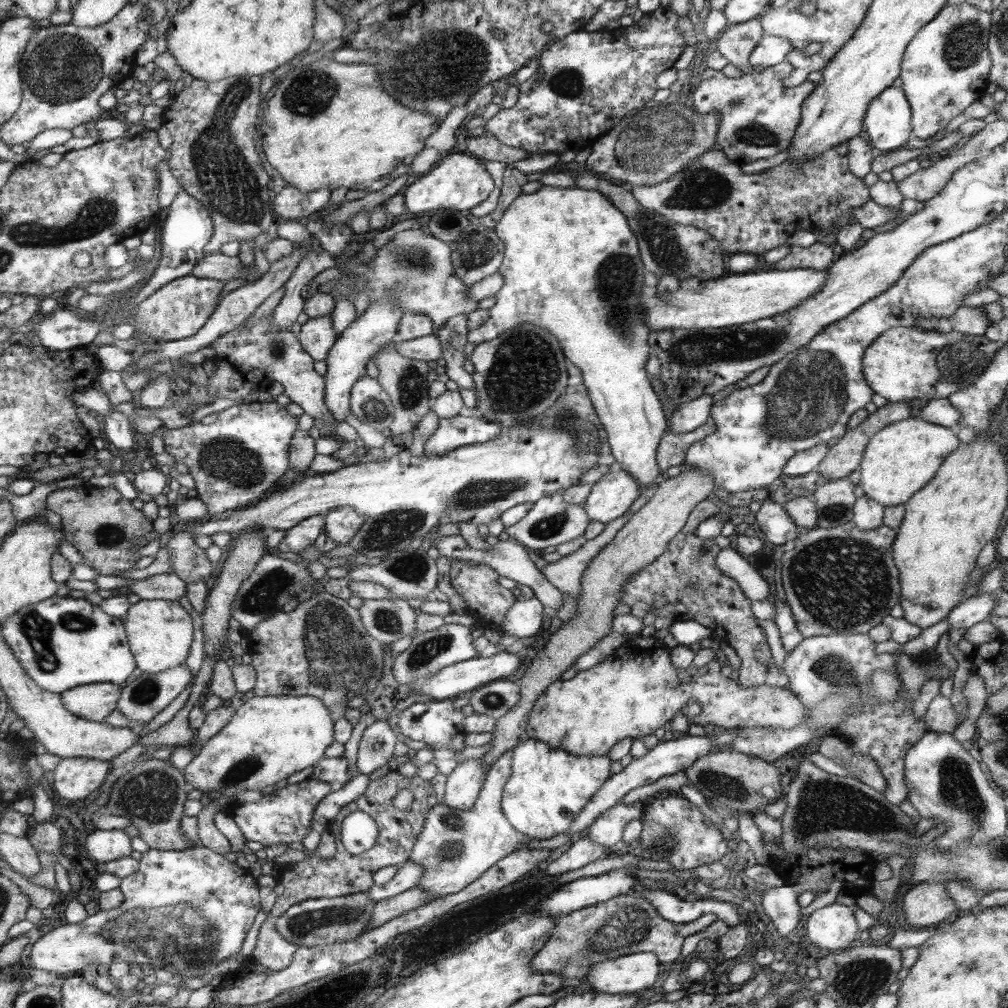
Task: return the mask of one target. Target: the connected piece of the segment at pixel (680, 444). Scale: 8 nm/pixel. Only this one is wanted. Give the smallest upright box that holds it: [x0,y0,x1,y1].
[658,416,715,473]

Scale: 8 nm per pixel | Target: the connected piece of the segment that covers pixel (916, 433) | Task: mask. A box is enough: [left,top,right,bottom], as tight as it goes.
[859,417,960,507]

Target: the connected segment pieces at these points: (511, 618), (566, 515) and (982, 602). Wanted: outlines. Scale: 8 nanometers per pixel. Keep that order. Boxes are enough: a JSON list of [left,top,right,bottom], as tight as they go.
[[499,597,545,639],[504,489,591,549],[946,594,996,630]]

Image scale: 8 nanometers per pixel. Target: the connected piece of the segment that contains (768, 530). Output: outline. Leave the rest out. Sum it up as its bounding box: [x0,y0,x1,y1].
[756,499,800,544]

